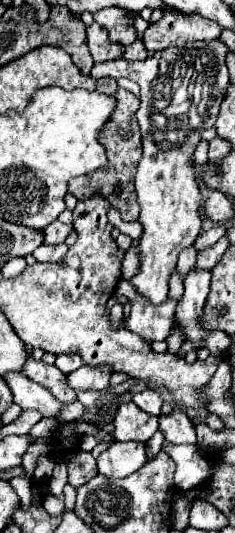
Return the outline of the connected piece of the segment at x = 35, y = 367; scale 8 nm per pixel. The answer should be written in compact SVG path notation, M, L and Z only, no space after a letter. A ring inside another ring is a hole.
M30 356L28 362L26 362L26 366L24 366L24 374L30 380L34 380L34 382L42 384L44 388L48 388L62 404L72 404L72 402L78 400L76 398L76 392L74 390L68 390L64 386L64 374L56 366L48 366L44 362L36 362Z

